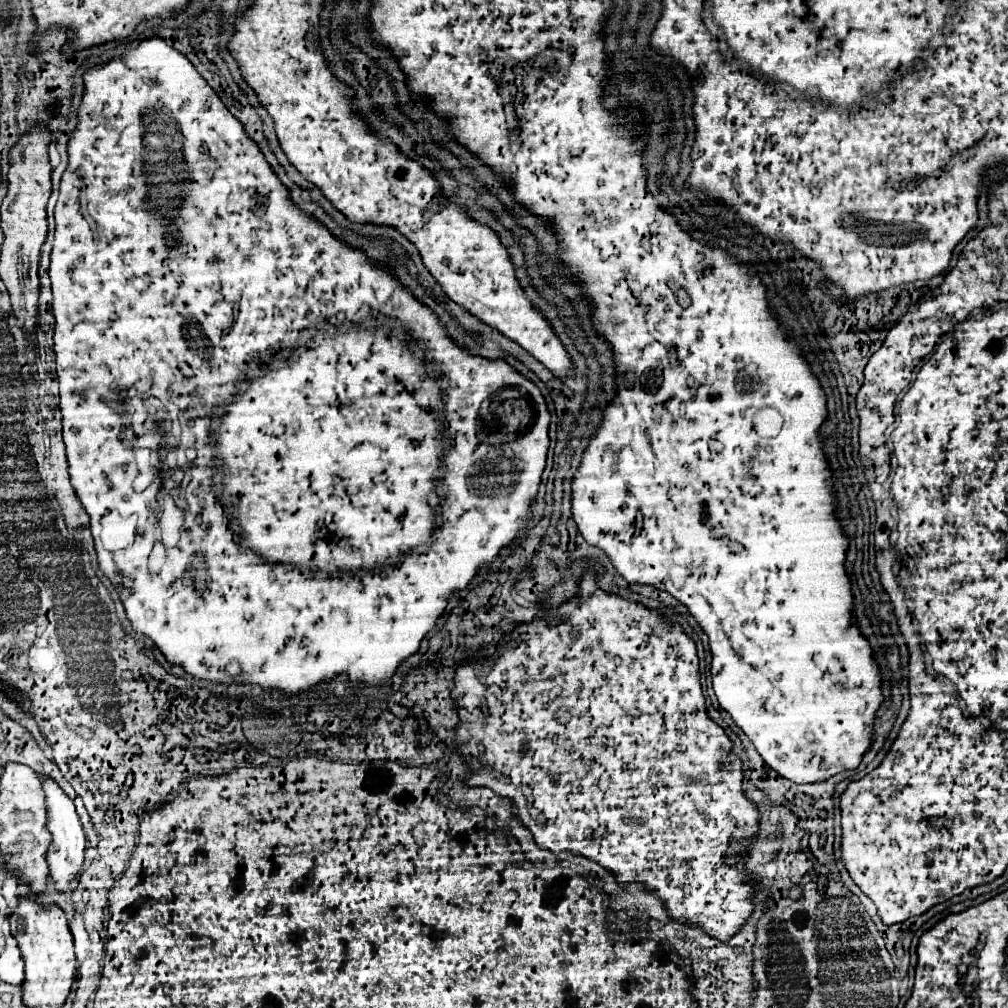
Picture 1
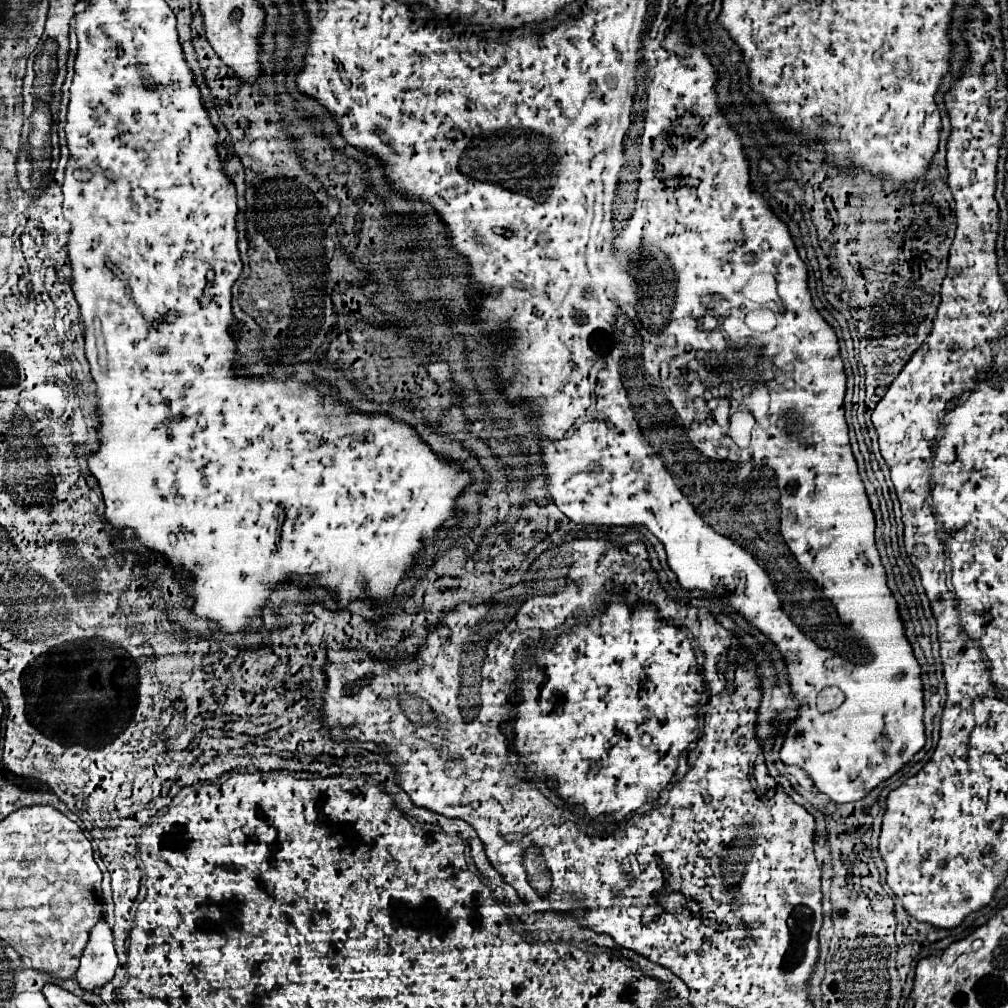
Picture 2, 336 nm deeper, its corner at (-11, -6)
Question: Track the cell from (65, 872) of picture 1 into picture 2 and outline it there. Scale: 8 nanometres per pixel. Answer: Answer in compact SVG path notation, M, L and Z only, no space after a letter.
M101 914L99 922L91 930L87 948L83 948L81 964L75 974L81 988L87 988L87 990L101 988L105 982L109 982L115 976L117 954L111 940L113 940L111 928L107 924L105 914Z

